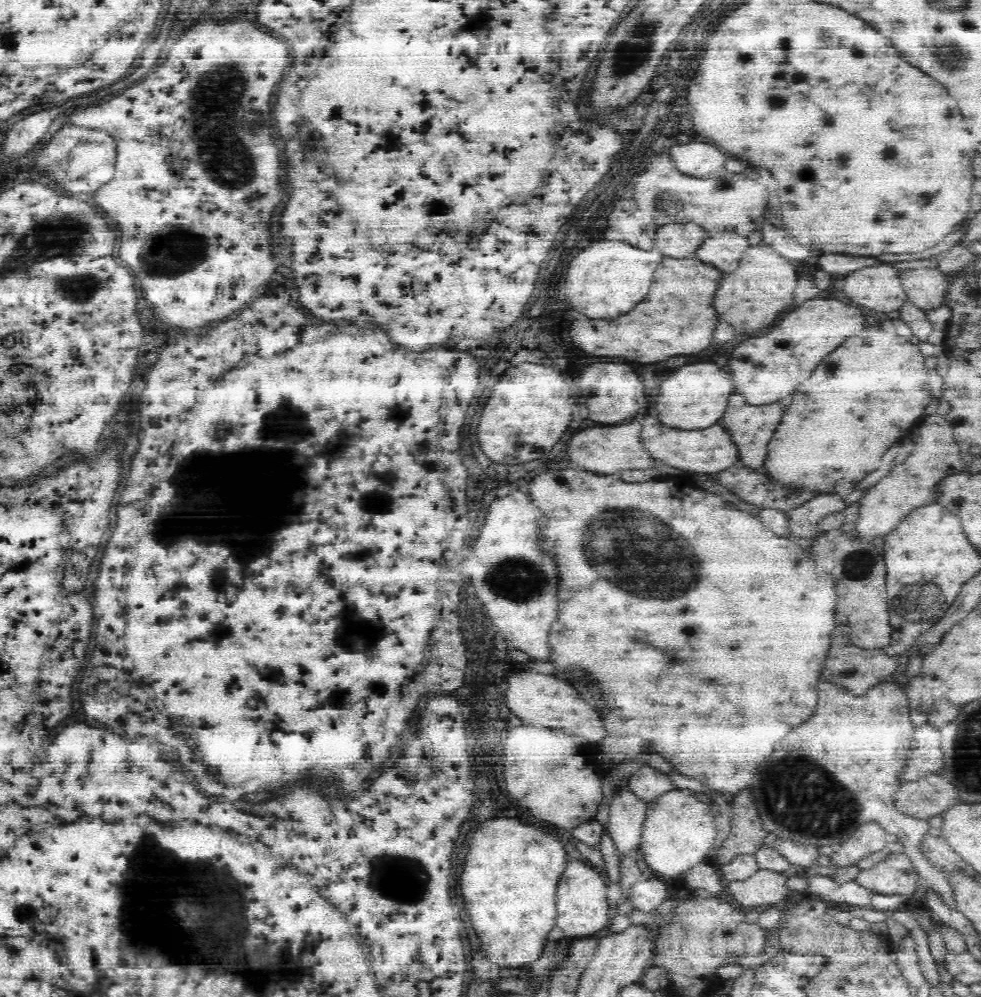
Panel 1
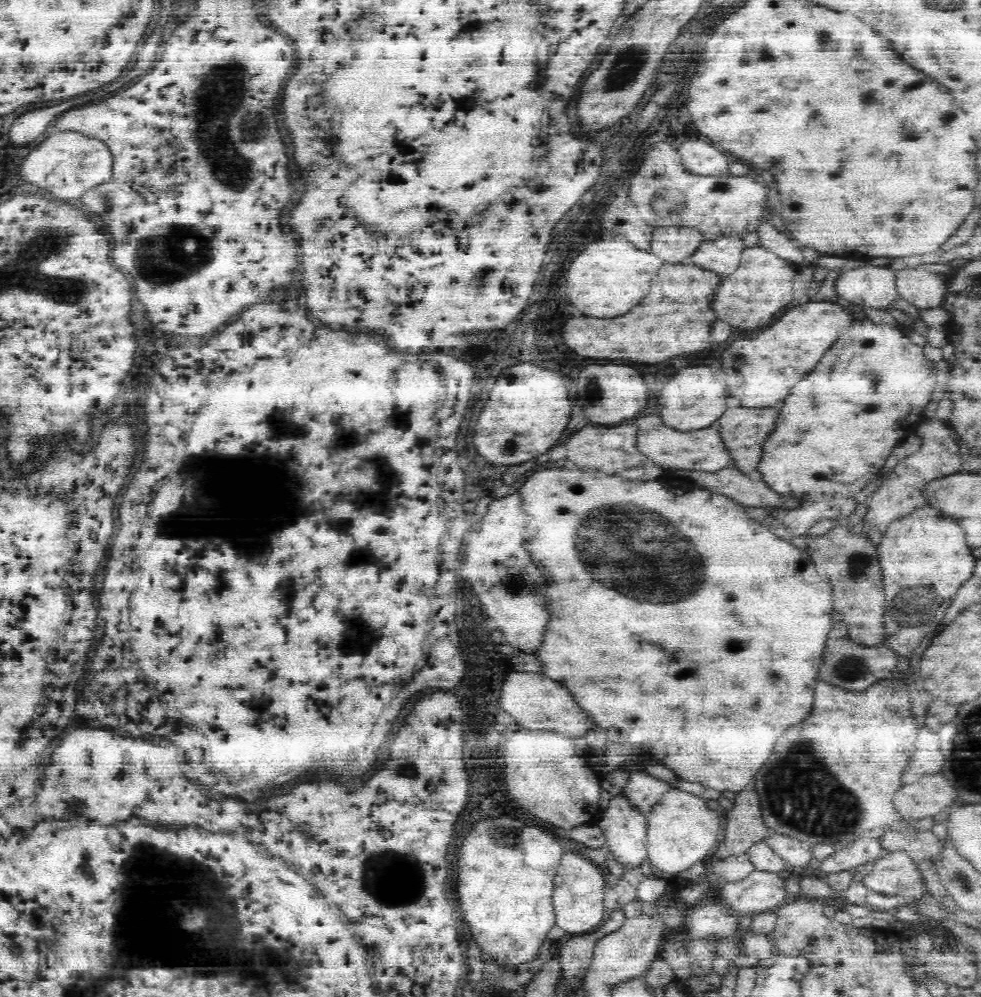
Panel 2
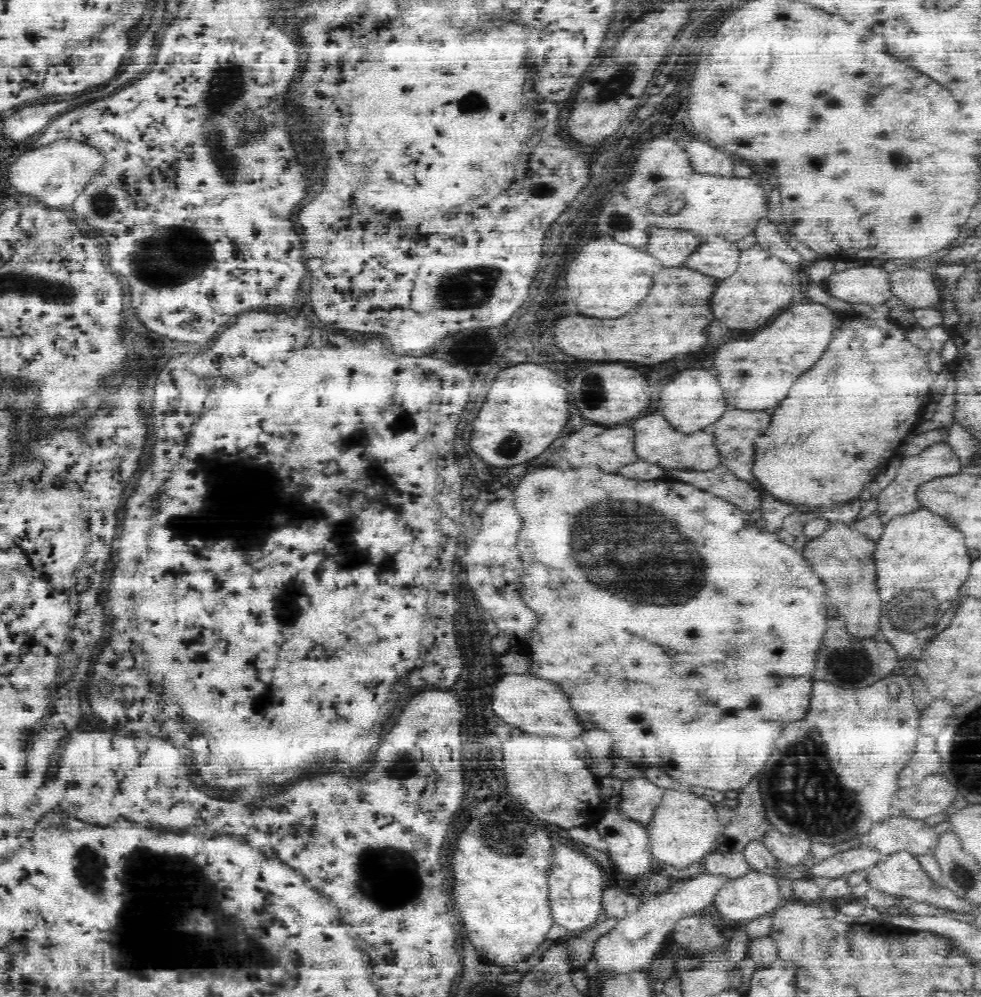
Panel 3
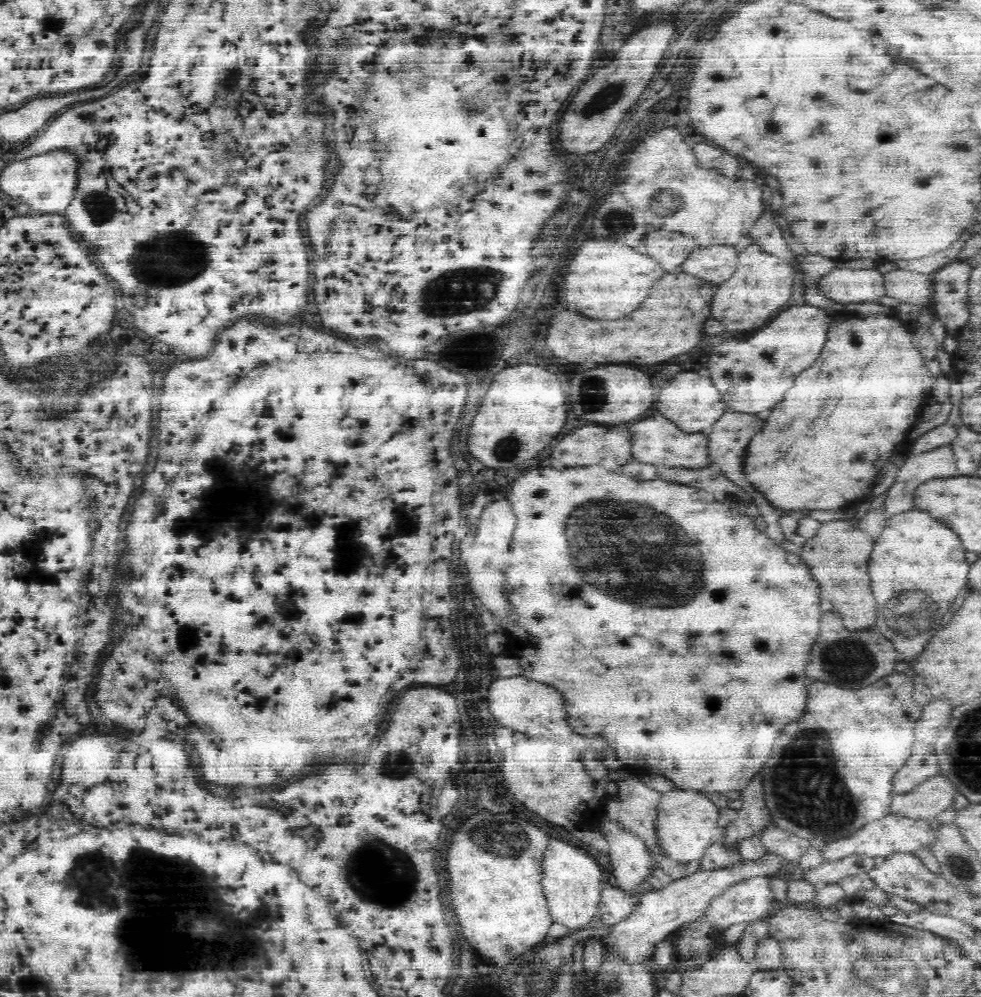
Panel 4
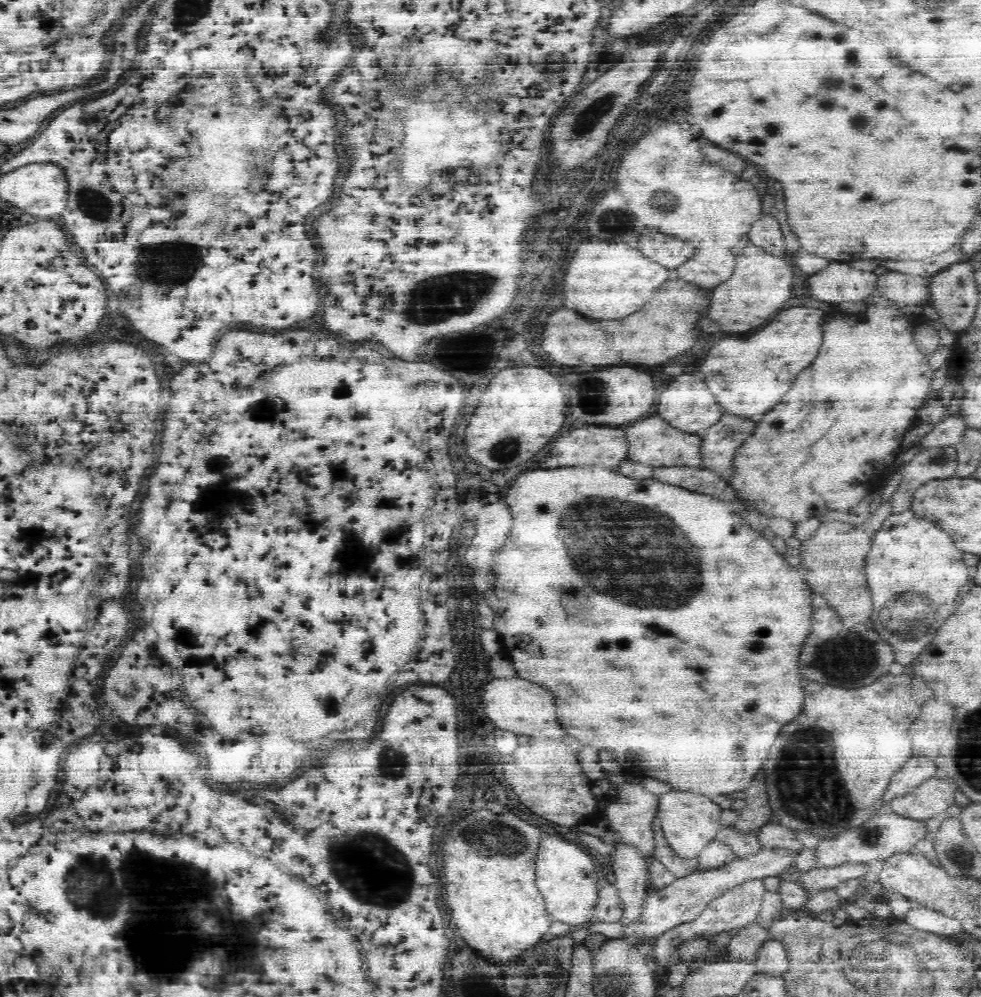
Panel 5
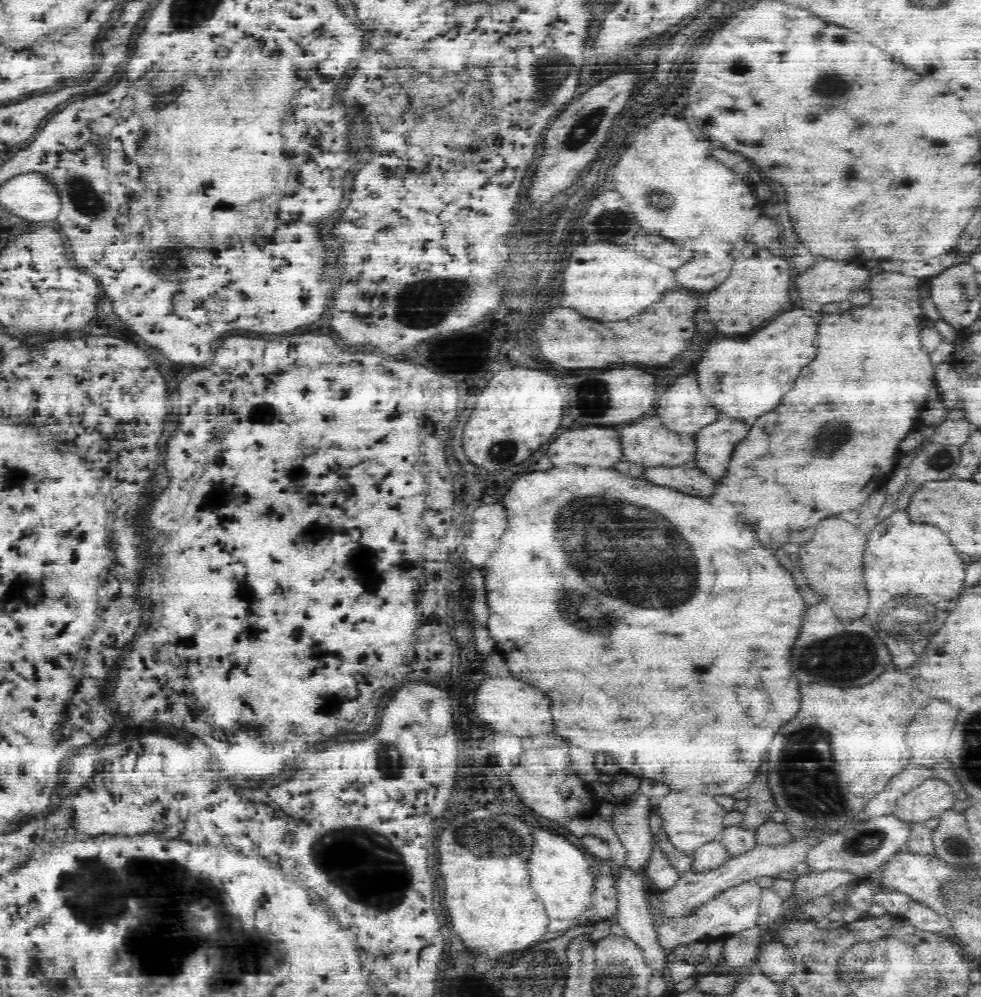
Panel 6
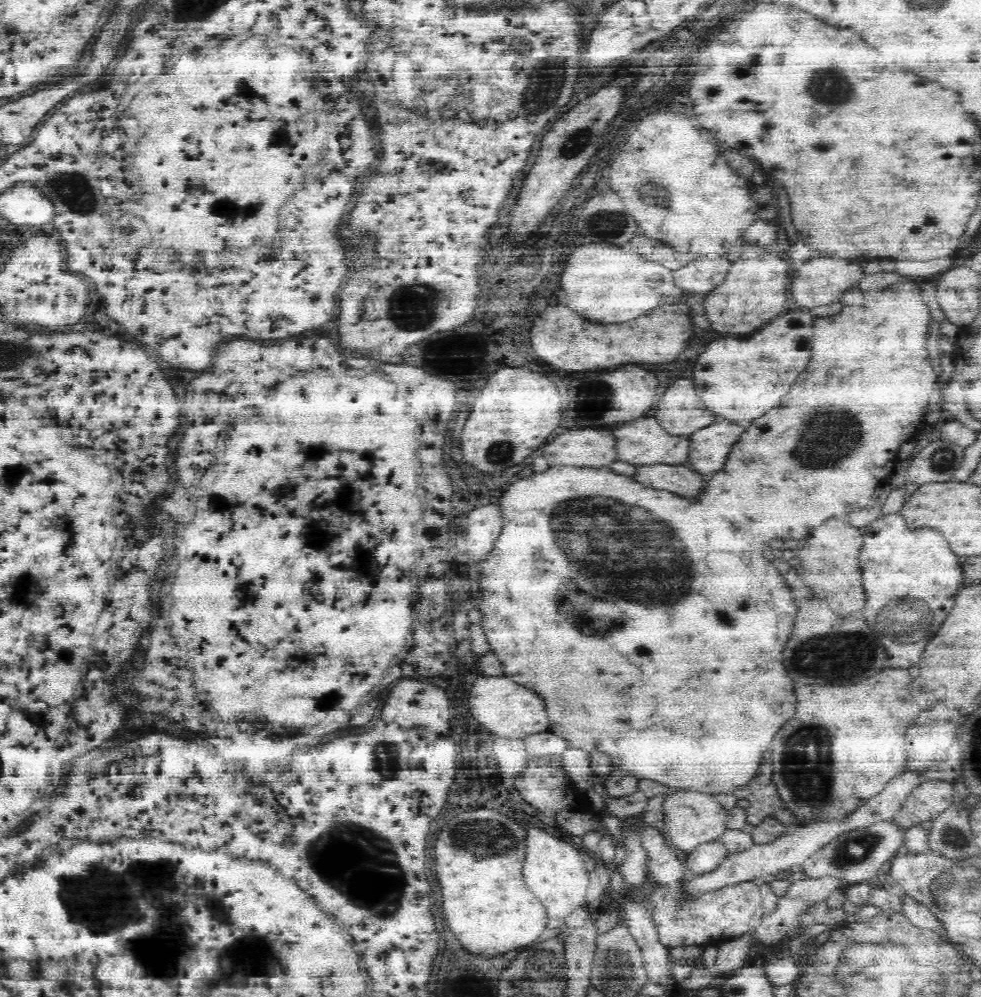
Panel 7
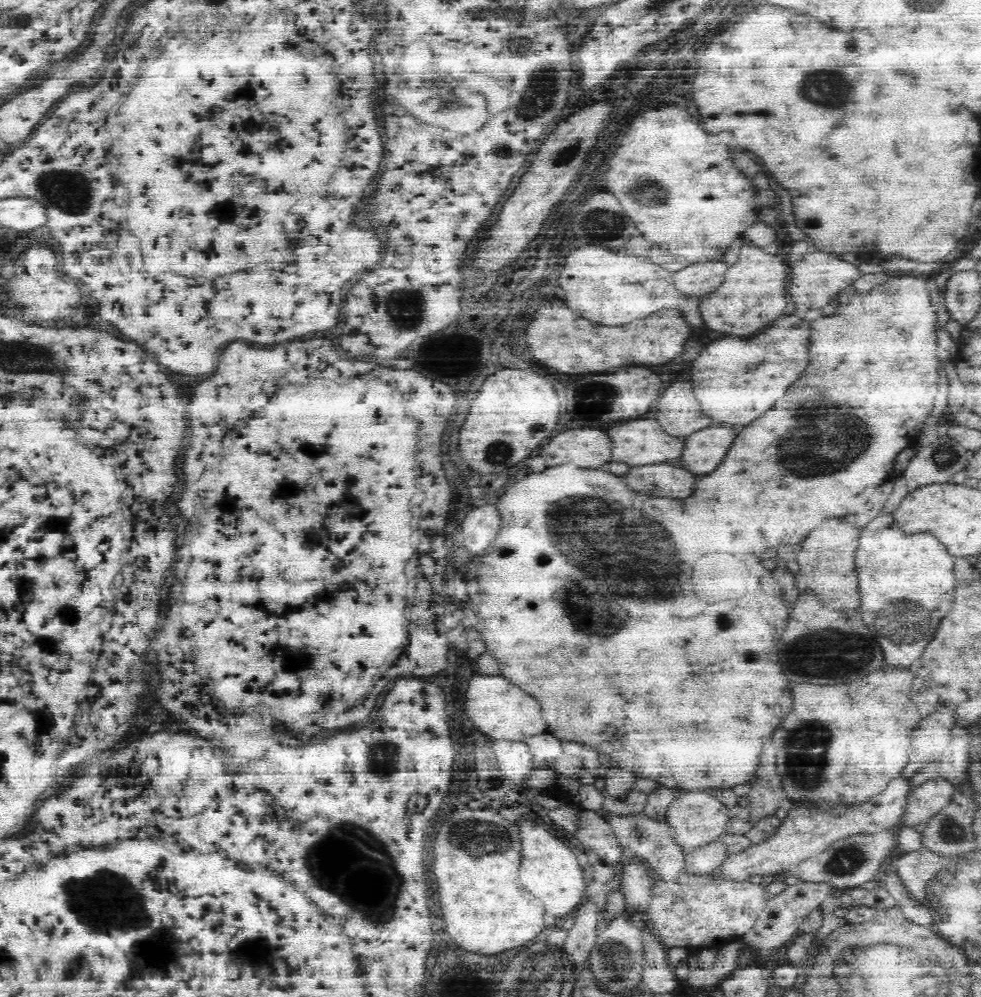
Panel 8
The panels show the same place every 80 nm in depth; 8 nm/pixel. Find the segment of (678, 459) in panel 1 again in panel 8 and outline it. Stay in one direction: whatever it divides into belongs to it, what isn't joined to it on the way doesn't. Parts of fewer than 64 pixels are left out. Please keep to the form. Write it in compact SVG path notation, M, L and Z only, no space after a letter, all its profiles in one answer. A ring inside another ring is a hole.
M628 420L612 426L608 430L608 436L612 440L612 460L622 460L624 464L630 464L630 466L668 463L668 460L674 463L674 458L682 454L682 440L662 432L656 420Z

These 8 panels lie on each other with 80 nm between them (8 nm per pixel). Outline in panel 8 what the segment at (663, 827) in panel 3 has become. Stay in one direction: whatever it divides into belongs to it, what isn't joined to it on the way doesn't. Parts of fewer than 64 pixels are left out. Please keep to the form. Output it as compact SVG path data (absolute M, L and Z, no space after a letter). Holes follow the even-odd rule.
M702 790L683 791L674 802L671 802L665 821L672 825L672 828L675 828L678 845L685 847L689 851L715 842L722 834L726 833L728 810L728 807L708 792Z

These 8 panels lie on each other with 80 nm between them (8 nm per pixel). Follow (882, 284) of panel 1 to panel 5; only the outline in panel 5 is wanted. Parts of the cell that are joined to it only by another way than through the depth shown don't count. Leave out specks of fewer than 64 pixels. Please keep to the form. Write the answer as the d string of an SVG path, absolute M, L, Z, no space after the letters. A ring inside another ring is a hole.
M831 262L808 276L809 298L818 302L838 304L858 302L868 294L876 294L877 276L872 271L858 270L848 263Z

